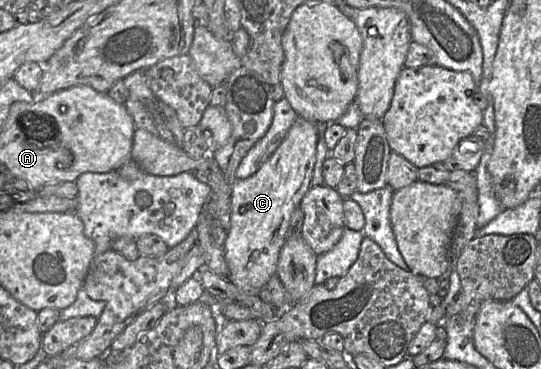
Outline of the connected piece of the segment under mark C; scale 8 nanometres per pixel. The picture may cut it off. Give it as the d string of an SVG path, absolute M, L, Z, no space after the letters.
M296 118L282 143L251 176L231 185L231 226L224 243L228 280L248 295L258 295L277 272L277 263L293 211L311 187L318 125Z

